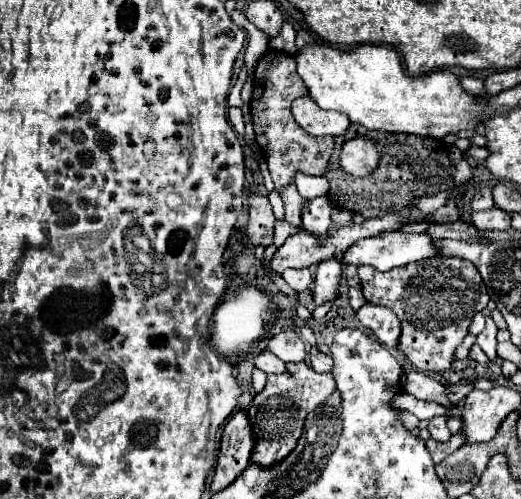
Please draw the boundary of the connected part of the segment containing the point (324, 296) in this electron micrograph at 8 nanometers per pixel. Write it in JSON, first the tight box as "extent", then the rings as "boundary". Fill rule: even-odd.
{"extent":[313,258,341,304],"boundary":[[[337,258],[323,260],[315,274],[313,302],[323,304],[339,296],[339,280],[341,280],[341,264]]]}

